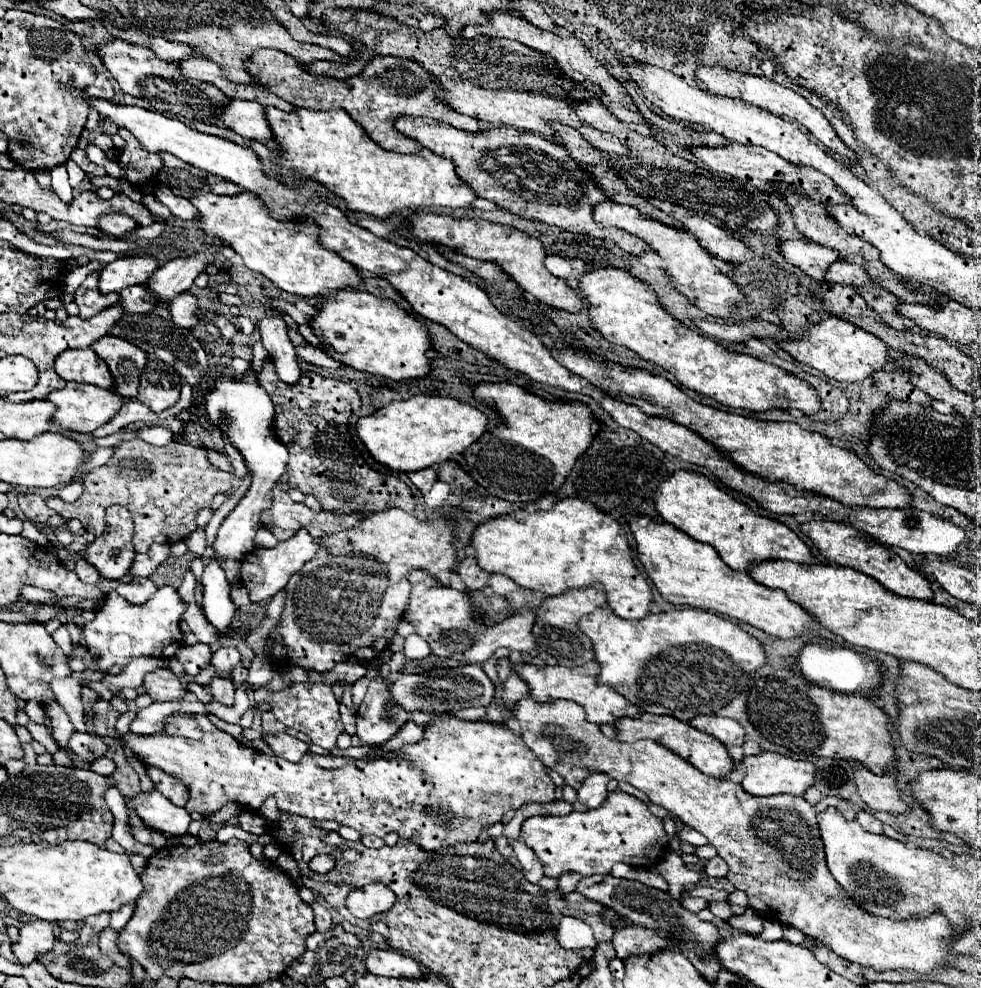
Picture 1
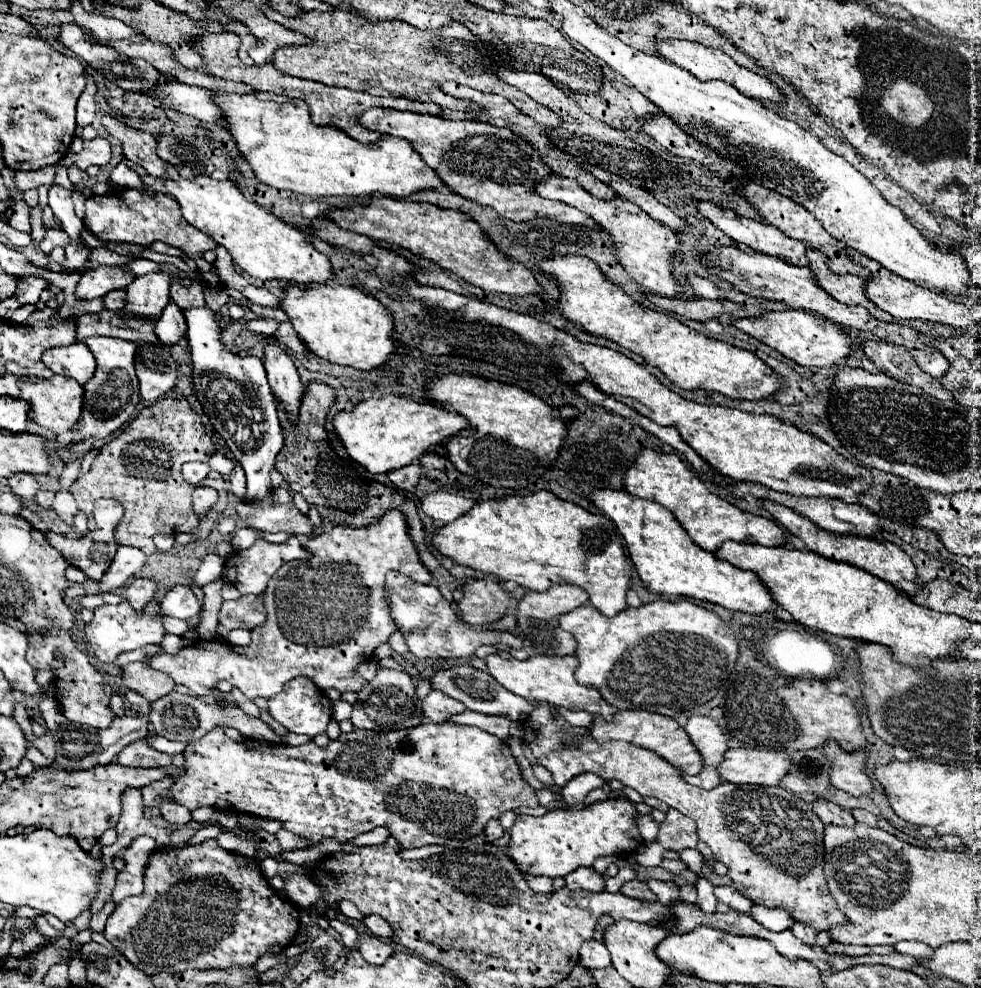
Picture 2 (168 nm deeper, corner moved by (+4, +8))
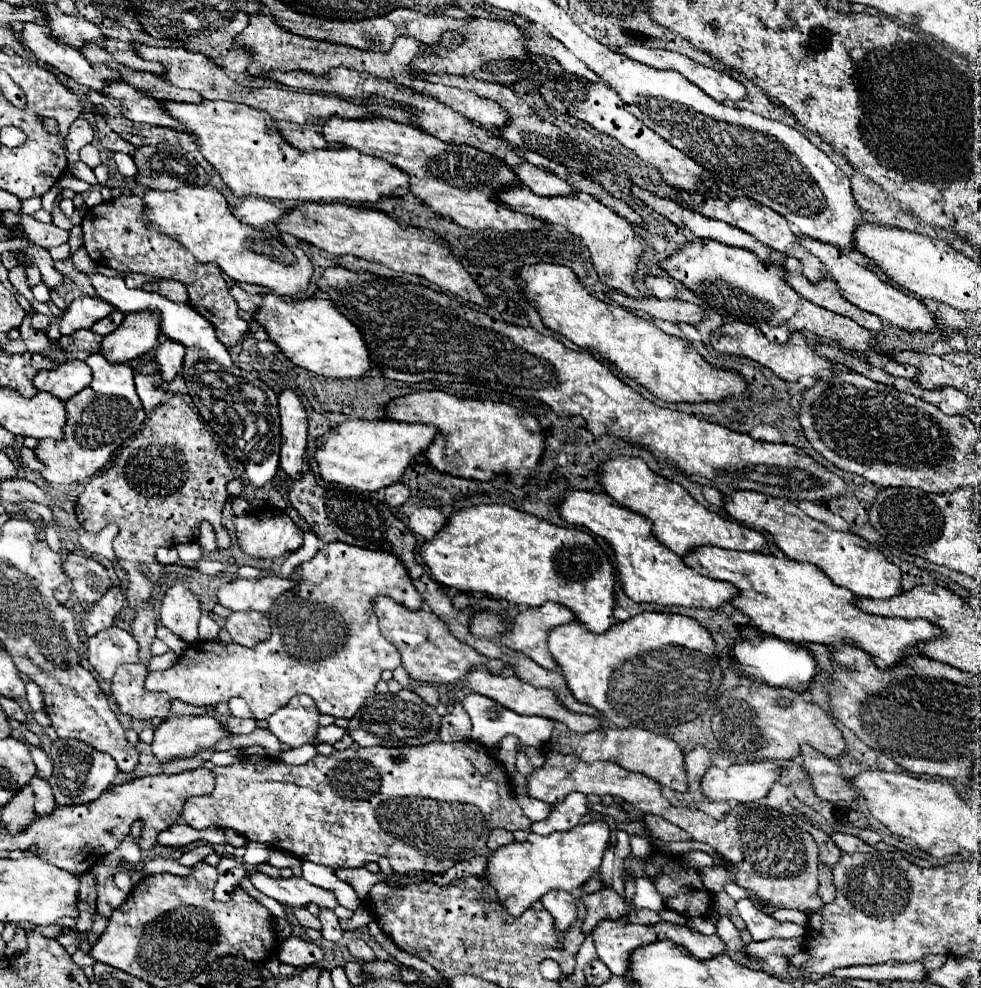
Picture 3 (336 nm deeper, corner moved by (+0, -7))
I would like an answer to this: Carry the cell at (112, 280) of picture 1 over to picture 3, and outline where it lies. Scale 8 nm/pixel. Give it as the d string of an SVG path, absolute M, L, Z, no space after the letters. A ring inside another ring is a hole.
M90 296L76 298L60 318L60 334L70 336L80 328L92 328L100 318L108 316L108 312L112 310L114 310L112 304L108 304L102 298L90 298Z

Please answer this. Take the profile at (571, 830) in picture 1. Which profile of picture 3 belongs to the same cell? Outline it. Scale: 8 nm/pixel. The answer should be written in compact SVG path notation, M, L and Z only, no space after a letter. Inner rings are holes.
M598 820L590 824L578 824L568 832L556 832L550 836L528 834L526 842L514 842L498 848L490 858L484 878L496 888L498 904L514 918L522 916L532 902L540 900L550 890L572 892L580 888L594 870L600 868L604 850L608 846L608 824Z

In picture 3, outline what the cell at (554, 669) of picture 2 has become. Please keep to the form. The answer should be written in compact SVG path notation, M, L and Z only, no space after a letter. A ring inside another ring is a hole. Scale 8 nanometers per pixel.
M472 668L472 672L468 672L466 680L464 680L464 686L468 688L468 692L476 692L476 694L482 694L486 698L492 698L494 702L498 702L500 706L512 710L512 712L518 712L518 714L524 714L524 716L544 716L544 718L550 718L550 720L558 720L562 724L566 724L572 732L576 734L584 734L584 732L592 732L592 730L598 730L602 724L592 718L592 716L582 716L582 714L574 714L574 712L568 712L554 696L554 692L546 690L546 688L534 688L522 680L518 680L516 676L510 676L510 678L502 678L502 676L492 676L490 672L486 672L484 668Z

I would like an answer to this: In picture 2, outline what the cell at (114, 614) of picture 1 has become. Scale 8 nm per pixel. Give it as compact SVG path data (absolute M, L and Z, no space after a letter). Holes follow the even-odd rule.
M122 599L118 605L102 605L94 609L94 619L86 625L86 641L100 661L112 663L116 655L122 651L140 649L146 645L158 645L164 637L162 617L164 613L160 611L160 603L156 599L152 599L140 611L134 611L134 607L128 605L126 599Z

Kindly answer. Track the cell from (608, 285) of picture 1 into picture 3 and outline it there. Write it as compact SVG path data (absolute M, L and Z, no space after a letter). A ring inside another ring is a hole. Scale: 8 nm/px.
M524 266L518 276L524 282L522 292L528 304L538 310L546 328L566 336L596 358L606 358L624 376L644 386L656 398L666 402L718 402L726 396L750 396L748 384L740 374L710 366L690 342L664 334L652 322L634 316L618 304L600 302L586 292L576 274L566 266Z

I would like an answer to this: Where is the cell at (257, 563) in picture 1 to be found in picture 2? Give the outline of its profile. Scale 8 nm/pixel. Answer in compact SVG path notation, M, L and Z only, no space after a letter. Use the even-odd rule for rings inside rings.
M288 537L286 543L268 543L264 539L258 539L250 549L242 549L242 551L234 551L230 559L226 559L226 581L230 581L240 593L254 593L260 595L266 591L268 581L272 579L272 575L288 561L292 559L308 559L310 553L302 547L302 543L298 541L298 537Z

